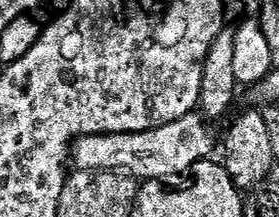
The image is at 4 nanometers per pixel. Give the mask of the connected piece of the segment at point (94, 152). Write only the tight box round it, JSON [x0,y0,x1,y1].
[70,111,218,180]

